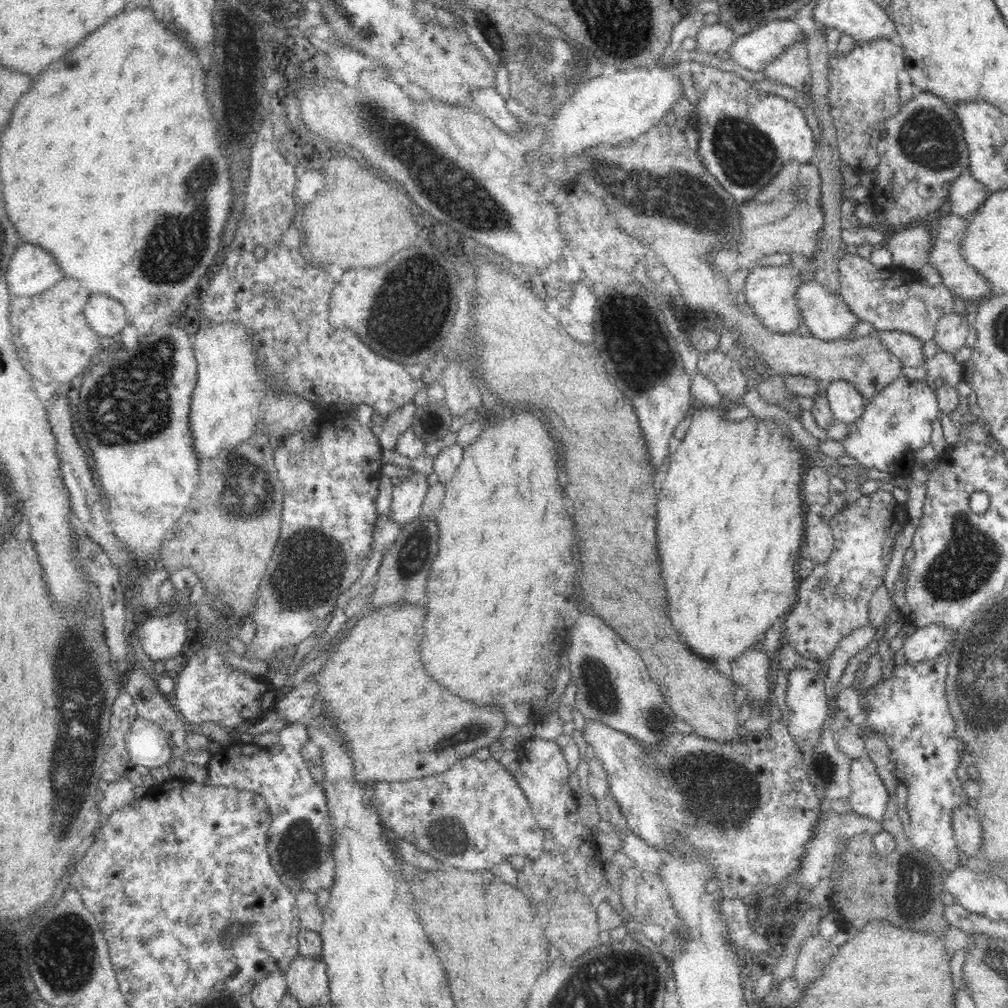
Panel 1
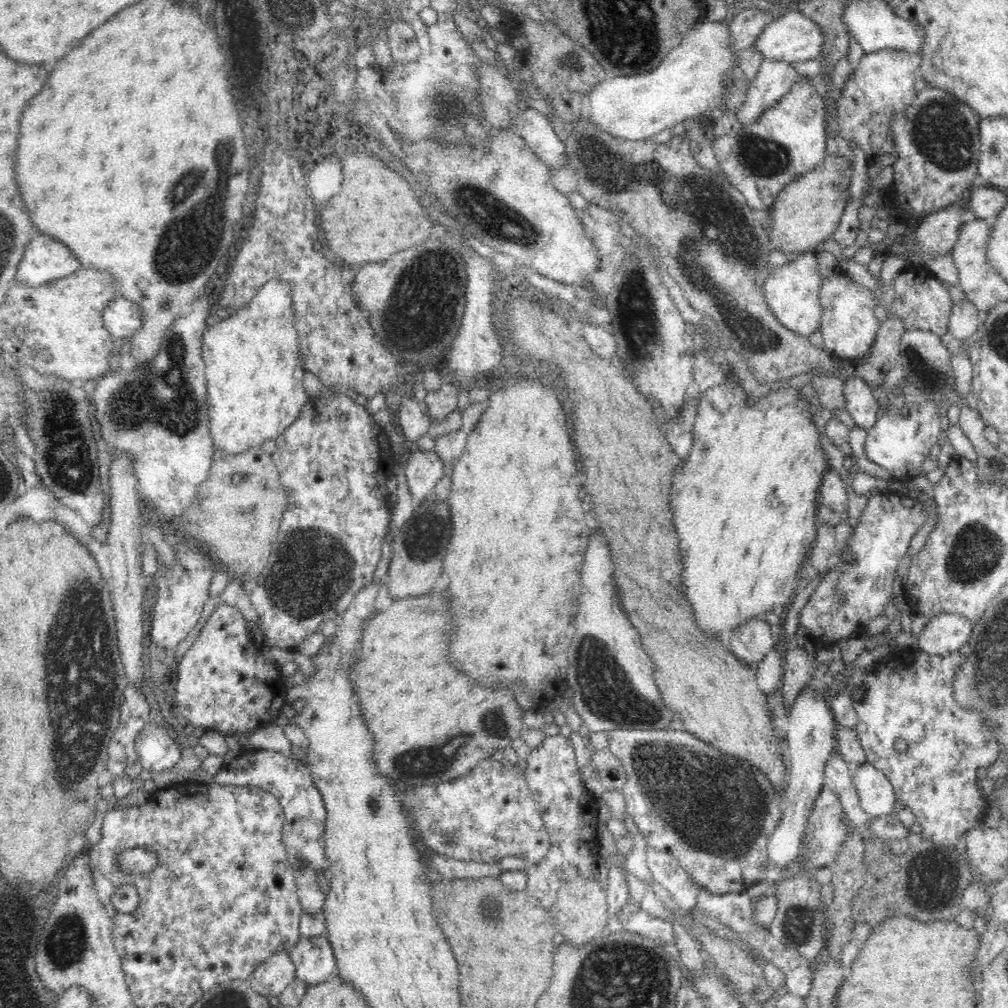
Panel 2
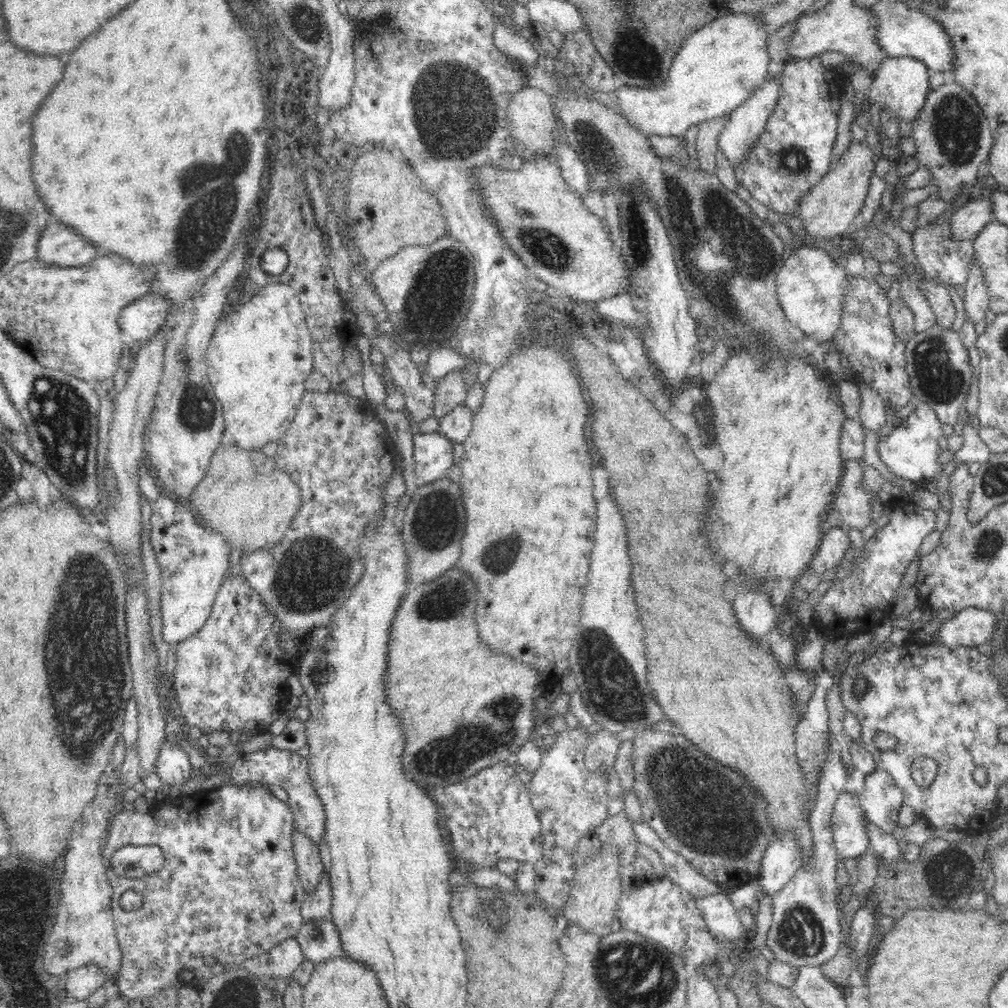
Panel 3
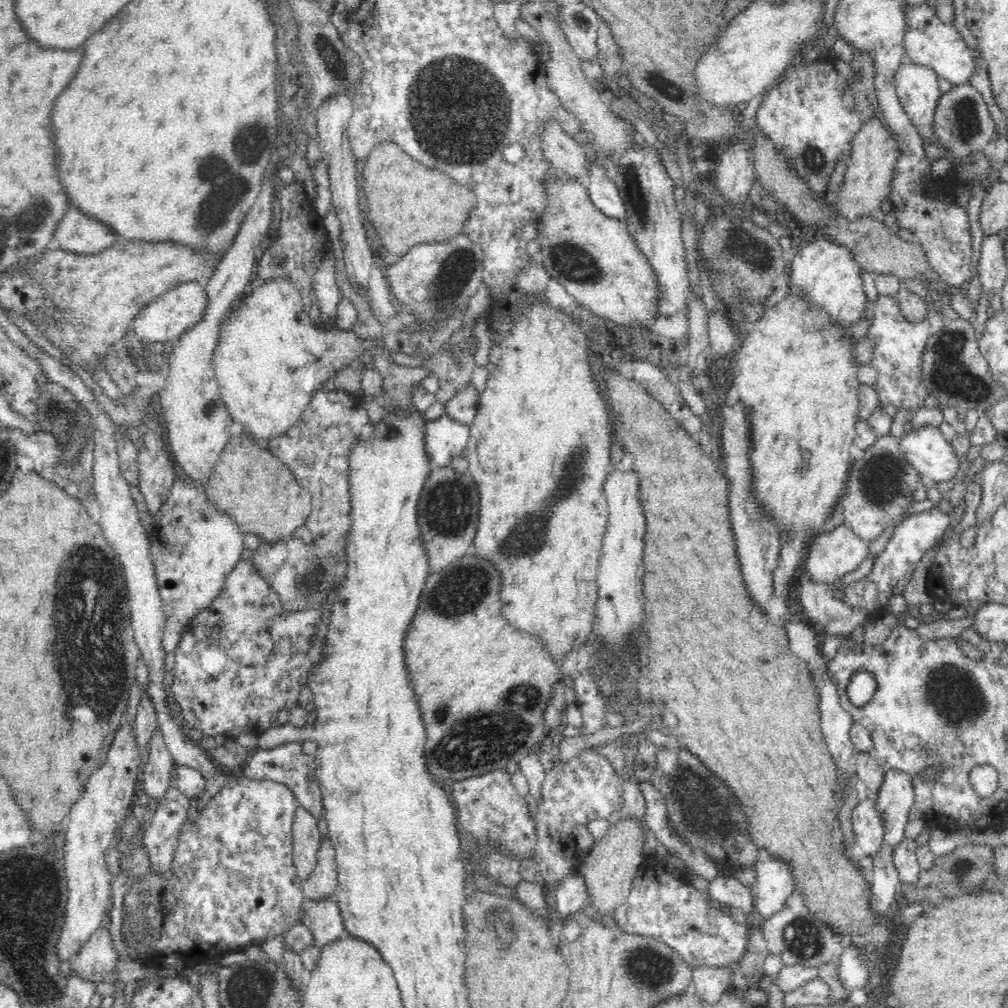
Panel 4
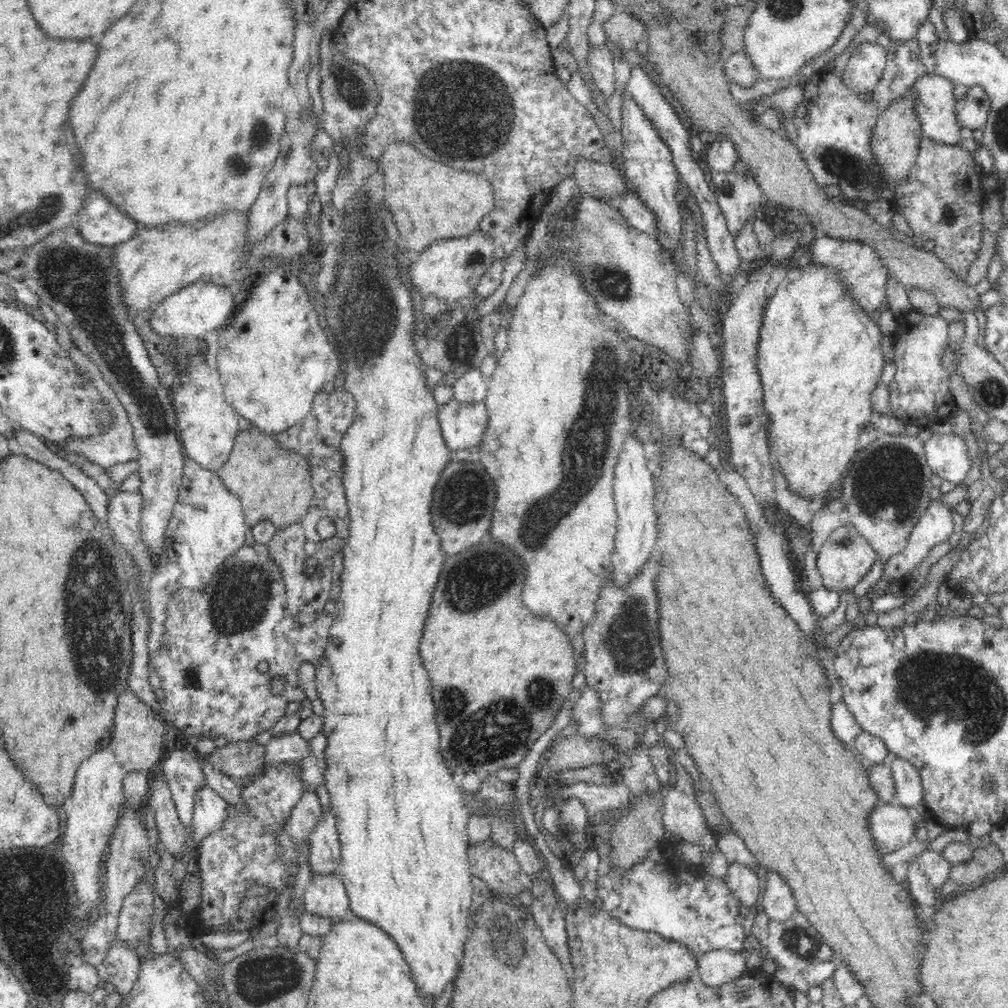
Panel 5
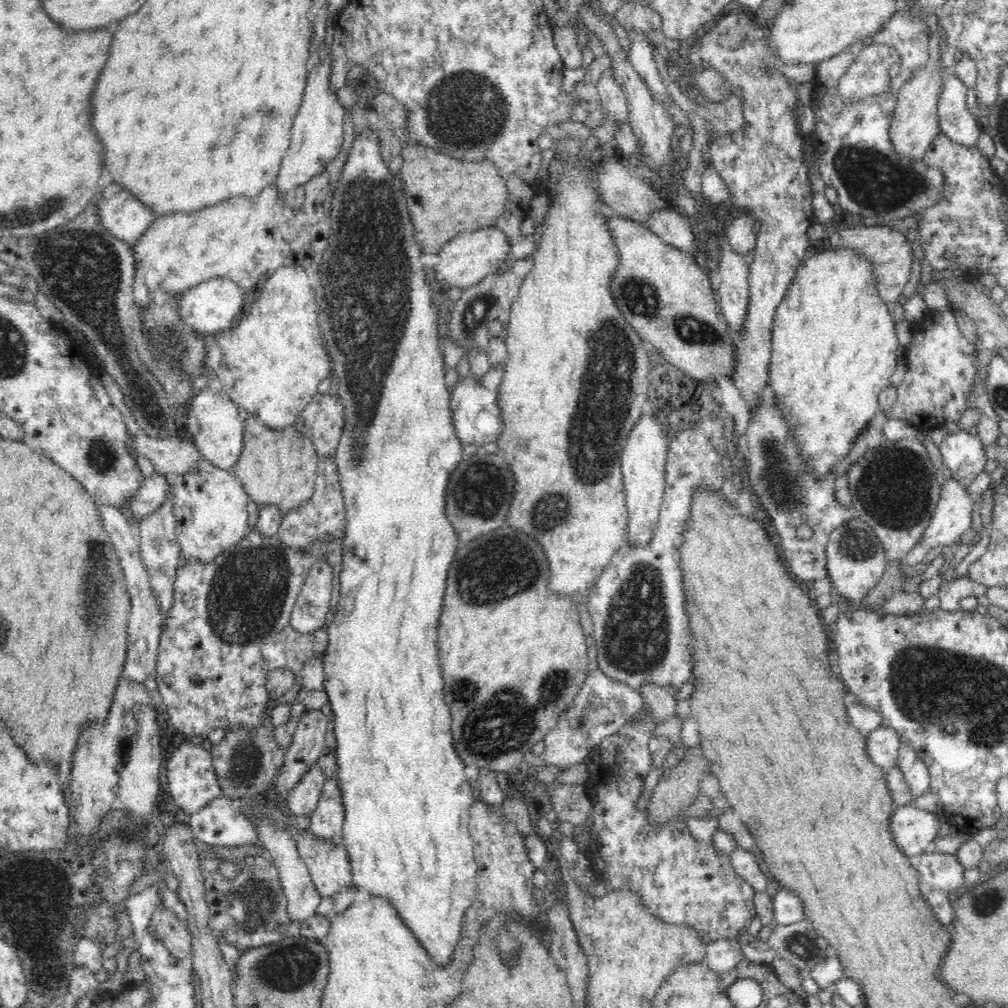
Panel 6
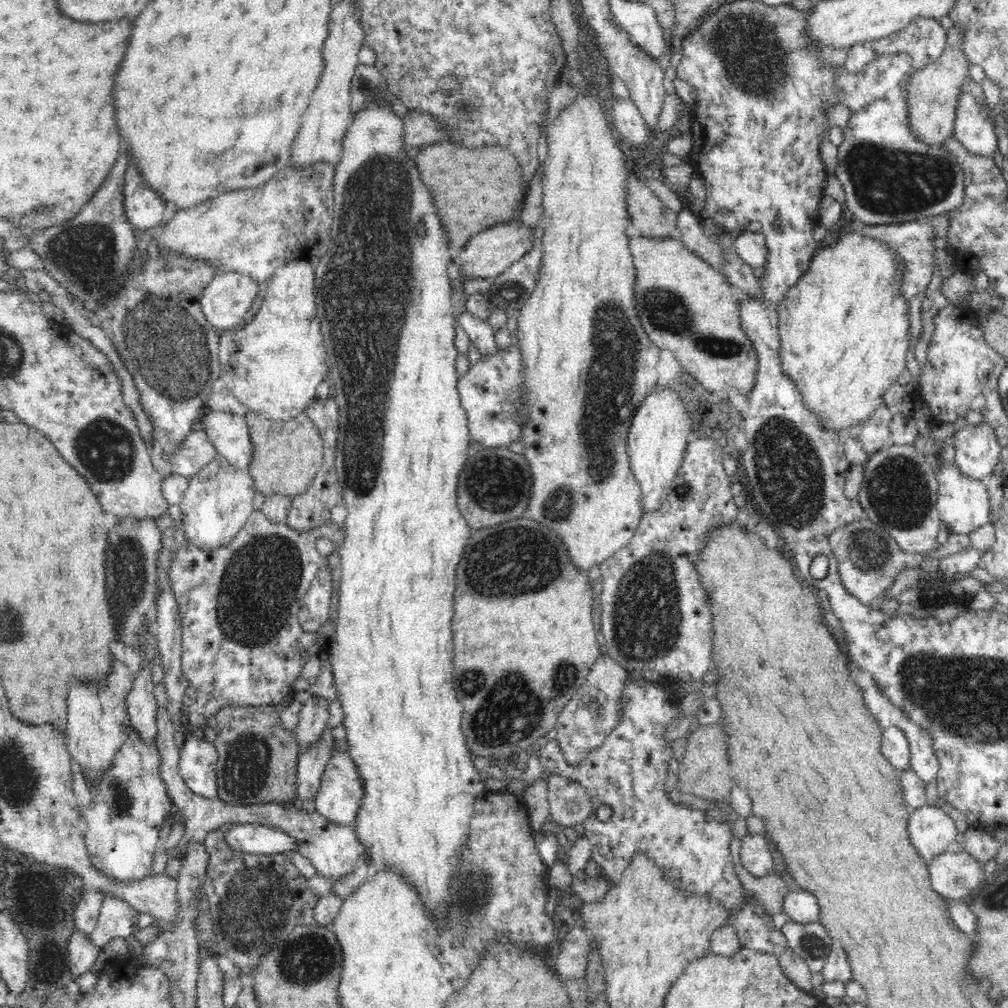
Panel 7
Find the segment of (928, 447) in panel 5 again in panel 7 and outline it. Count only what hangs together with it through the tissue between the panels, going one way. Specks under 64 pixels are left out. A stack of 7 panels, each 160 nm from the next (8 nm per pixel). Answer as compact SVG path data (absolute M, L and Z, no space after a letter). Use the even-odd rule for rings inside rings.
M982 421L979 425L962 427L953 434L955 464L964 476L974 480L985 480L993 474L1000 460L1002 446L993 428Z

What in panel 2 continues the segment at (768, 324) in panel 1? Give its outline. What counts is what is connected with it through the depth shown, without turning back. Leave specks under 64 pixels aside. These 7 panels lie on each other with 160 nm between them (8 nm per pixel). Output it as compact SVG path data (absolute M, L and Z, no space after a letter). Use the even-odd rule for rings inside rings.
M814 251L798 253L796 260L788 261L781 267L770 269L760 281L766 304L774 316L792 332L810 336L819 330L822 307L819 297L823 279L816 271L817 254Z

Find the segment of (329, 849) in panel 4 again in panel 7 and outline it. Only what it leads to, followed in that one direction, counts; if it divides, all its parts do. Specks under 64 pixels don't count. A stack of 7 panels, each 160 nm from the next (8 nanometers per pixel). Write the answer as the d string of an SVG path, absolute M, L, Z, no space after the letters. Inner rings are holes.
M334 743L331 759L328 761L320 788L315 796L315 810L334 824L352 824L364 796L363 782L358 769L351 761L348 747L347 743L343 747L339 747Z

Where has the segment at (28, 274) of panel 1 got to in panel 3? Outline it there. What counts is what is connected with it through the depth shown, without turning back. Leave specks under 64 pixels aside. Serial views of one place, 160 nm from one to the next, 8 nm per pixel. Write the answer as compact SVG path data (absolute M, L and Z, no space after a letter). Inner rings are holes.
M53 220L39 236L36 260L62 268L82 266L102 254L89 240Z

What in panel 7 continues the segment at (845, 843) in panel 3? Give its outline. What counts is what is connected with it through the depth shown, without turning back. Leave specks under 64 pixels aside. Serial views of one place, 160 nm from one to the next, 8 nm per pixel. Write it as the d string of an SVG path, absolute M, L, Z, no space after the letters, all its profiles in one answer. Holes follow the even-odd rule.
M924 805L912 810L907 831L912 845L926 863L946 851L949 844L962 839L956 831L954 821L940 806Z

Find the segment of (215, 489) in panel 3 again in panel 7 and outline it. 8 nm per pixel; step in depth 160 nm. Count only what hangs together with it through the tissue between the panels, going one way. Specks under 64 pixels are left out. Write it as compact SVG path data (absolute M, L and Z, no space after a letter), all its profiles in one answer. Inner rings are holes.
M249 411L244 416L249 426L253 446L248 466L255 489L265 497L281 494L294 498L310 488L324 458L324 443L319 430L305 412L288 420L272 420L261 413Z

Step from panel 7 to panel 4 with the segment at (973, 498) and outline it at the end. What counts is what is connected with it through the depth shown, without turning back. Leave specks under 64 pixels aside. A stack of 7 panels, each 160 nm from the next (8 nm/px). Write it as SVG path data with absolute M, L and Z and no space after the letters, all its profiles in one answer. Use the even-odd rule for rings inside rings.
M936 507L904 518L900 524L895 526L895 531L889 538L884 550L879 553L880 556L874 561L872 572L858 582L843 584L842 603L863 609L867 614L870 614L870 617L884 612L890 598L904 593L924 553L934 546L936 538L941 538L948 524L950 524L950 517Z

